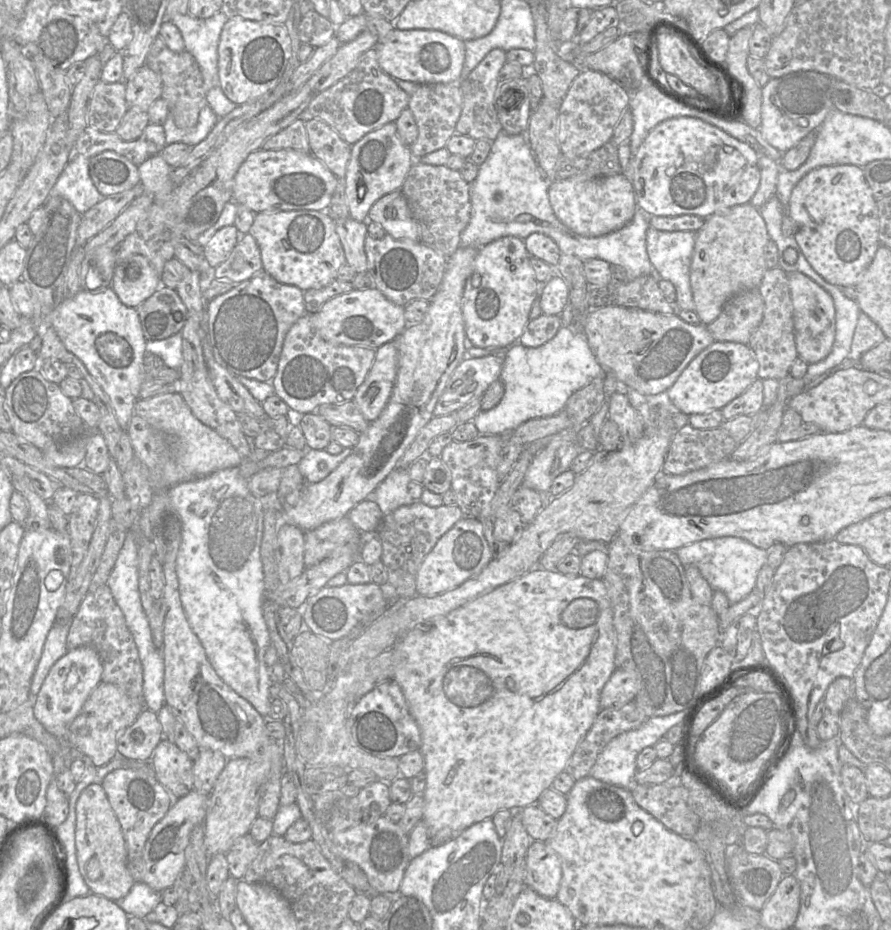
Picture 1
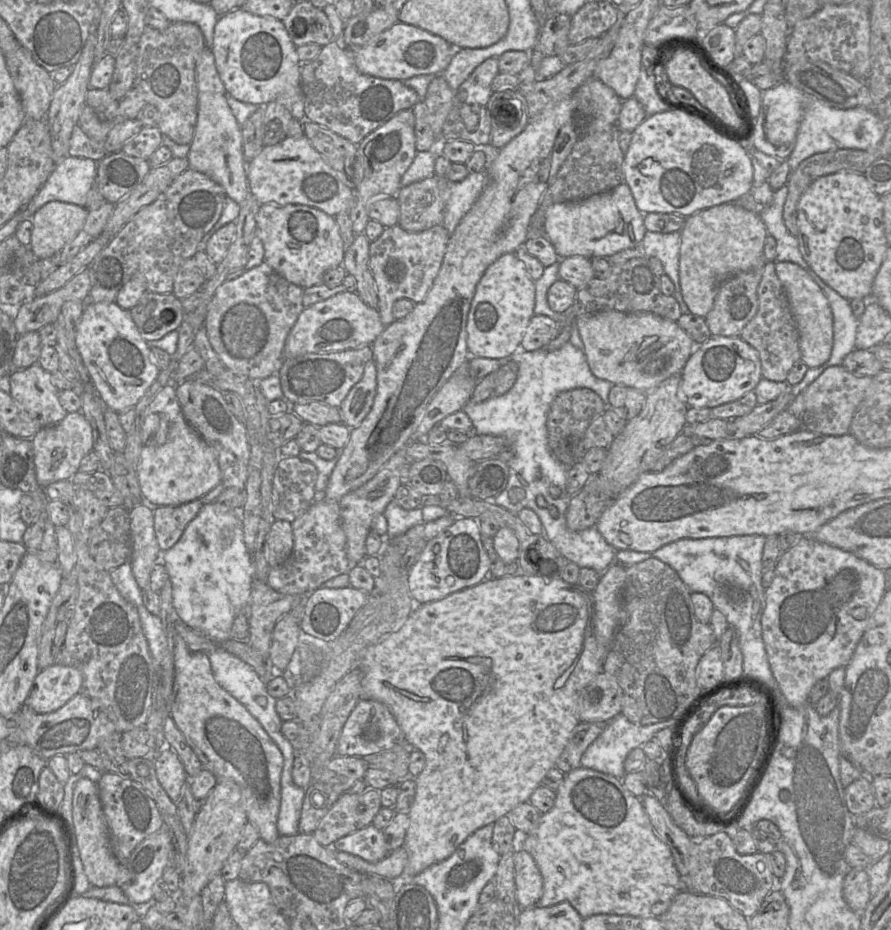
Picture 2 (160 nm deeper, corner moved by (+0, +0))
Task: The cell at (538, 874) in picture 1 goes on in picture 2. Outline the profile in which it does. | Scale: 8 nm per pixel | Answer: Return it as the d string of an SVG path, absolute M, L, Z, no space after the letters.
M525 850L514 855L515 897L521 909L537 904L543 892L543 879L533 857Z

